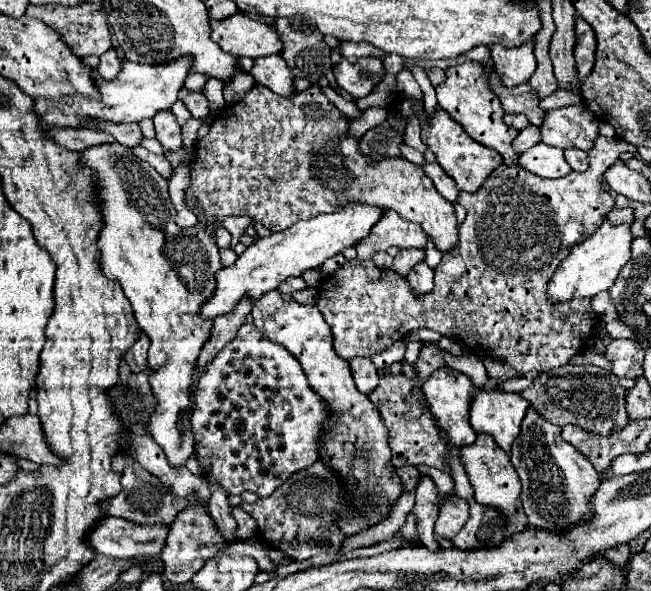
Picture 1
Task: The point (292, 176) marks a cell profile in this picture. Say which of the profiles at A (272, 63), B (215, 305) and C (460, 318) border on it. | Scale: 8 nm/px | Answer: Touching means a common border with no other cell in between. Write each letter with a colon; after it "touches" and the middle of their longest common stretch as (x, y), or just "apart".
A: touches (275, 92)
B: touches (330, 212)
C: touches (456, 243)

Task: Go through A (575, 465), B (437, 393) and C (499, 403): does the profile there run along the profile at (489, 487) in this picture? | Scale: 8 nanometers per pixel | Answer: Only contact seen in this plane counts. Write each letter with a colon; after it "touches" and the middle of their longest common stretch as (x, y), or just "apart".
A: touches (520, 489)
B: touches (470, 443)
C: touches (494, 440)

